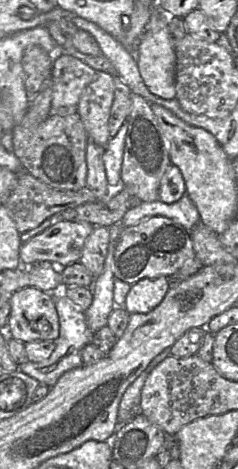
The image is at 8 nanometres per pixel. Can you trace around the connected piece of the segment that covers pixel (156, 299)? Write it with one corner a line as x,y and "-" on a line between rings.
168,277
143,278
131,285
124,309
129,314
148,313
161,303
168,289

